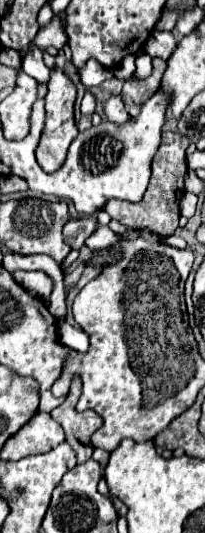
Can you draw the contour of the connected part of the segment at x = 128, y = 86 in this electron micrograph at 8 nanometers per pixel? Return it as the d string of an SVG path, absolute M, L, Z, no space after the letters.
M154 59L154 71L148 79L128 79L124 83L124 89L122 89L122 99L126 103L126 109L132 117L138 115L138 111L142 109L142 103L146 103L146 99L150 99L158 87L160 87L160 81L162 81L162 75L166 71L166 61L162 59Z

